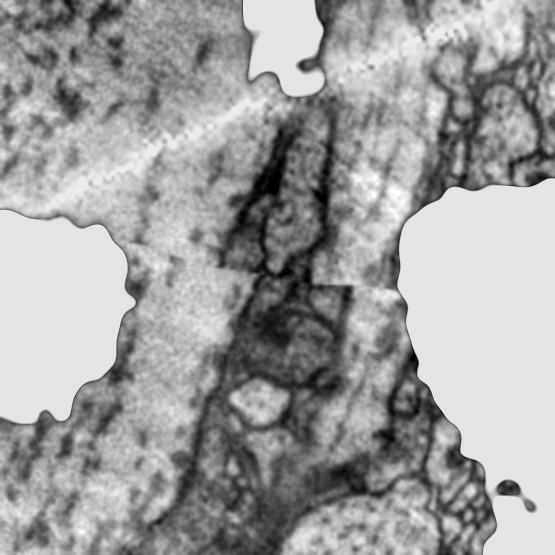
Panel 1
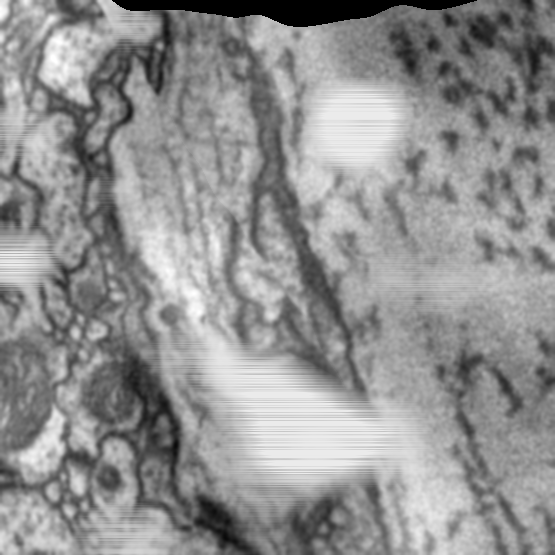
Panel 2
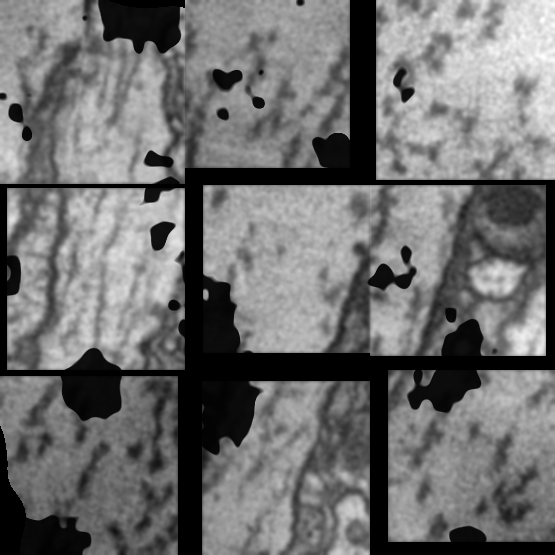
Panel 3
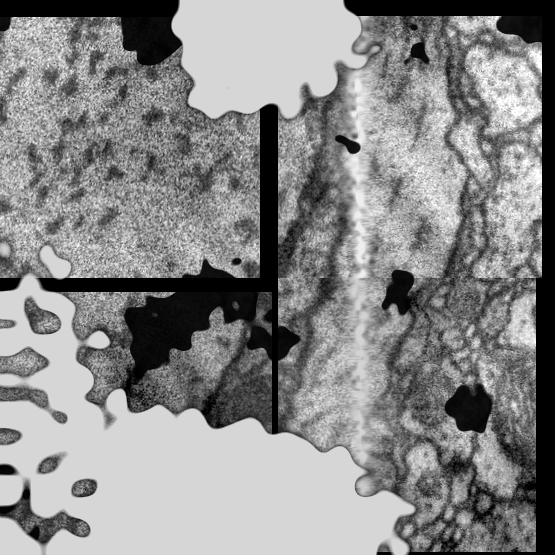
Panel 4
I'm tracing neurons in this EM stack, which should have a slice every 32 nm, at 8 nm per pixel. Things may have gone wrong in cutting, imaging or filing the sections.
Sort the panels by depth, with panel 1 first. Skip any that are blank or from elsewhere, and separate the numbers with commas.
1, 2, 4, 3

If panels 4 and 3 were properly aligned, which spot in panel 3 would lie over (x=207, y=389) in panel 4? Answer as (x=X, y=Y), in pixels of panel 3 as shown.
(x=464, y=193)

